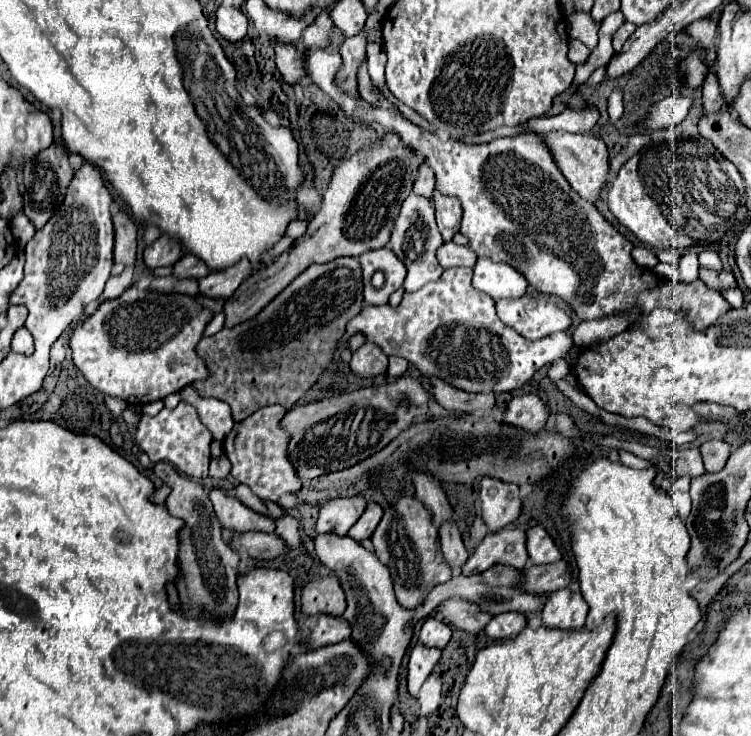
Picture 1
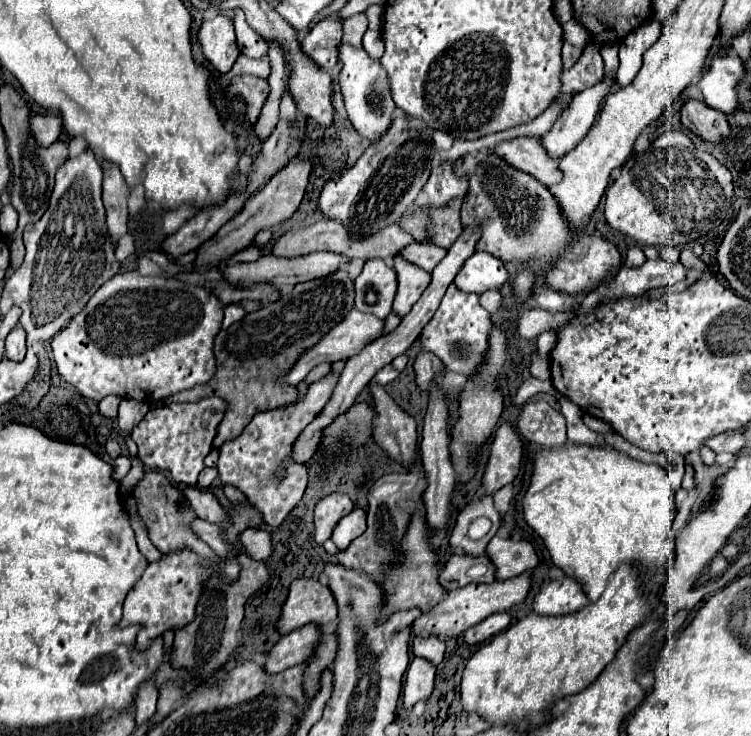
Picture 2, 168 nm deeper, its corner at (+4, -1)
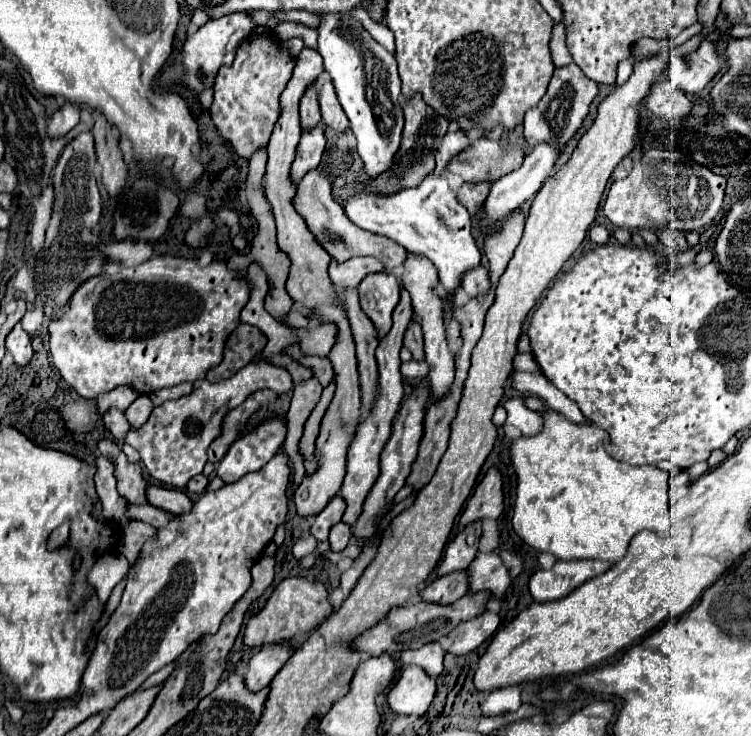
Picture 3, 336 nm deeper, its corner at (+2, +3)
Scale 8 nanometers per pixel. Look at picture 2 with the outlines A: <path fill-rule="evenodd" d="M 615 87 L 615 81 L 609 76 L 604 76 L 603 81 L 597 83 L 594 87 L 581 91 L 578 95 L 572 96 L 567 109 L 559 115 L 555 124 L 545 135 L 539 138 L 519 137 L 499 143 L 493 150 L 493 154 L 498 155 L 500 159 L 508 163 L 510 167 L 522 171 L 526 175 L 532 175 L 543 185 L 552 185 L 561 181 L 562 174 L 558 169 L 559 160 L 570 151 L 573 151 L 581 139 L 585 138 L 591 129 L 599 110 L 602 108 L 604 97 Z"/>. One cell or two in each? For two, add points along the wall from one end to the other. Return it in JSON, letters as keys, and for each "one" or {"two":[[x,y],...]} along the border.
{"A":{"two":[[539,138],[538,140],[542,147],[553,158],[558,160]]}}

